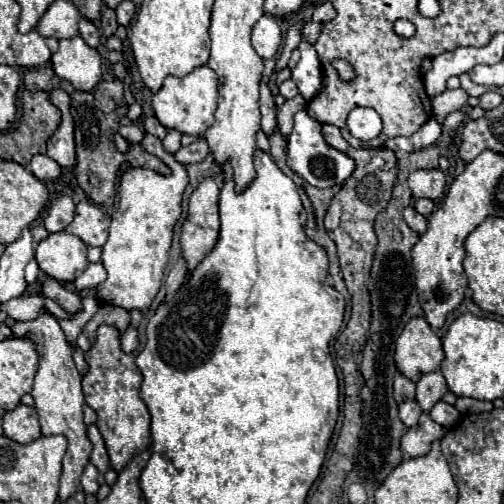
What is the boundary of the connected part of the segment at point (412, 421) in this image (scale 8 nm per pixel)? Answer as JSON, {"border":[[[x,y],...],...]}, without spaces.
{"border":[[[412,400],[412,402],[402,402],[402,404],[400,404],[400,420],[404,422],[404,426],[408,426],[408,428],[416,426],[420,414],[422,414],[422,410],[420,410],[420,406],[418,406],[416,400]]]}

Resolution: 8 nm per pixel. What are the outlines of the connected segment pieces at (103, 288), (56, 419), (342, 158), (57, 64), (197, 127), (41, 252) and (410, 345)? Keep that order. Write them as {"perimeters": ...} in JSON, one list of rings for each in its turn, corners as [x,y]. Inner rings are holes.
{"perimeters":[[[[146,134],[142,146],[150,154],[162,158],[172,168],[172,174],[164,178],[144,168],[128,168],[122,174],[118,190],[118,210],[110,222],[108,242],[102,248],[102,264],[108,272],[108,278],[102,284],[90,288],[88,292],[90,296],[102,300],[104,304],[120,306],[128,312],[130,310],[146,312],[160,290],[172,246],[174,224],[182,214],[182,194],[184,188],[188,186],[188,172],[184,164],[178,164],[174,156],[164,150],[162,140],[158,136]]],[[[40,312],[40,316],[32,322],[16,322],[12,326],[14,336],[18,338],[30,338],[36,340],[38,344],[38,354],[40,354],[40,366],[34,376],[34,388],[32,396],[36,400],[36,410],[40,416],[40,426],[44,436],[52,434],[62,434],[68,440],[68,452],[64,456],[64,468],[62,468],[62,478],[60,478],[60,500],[68,500],[80,486],[80,476],[84,472],[84,466],[90,462],[90,452],[92,444],[86,436],[86,424],[82,422],[82,408],[84,408],[84,394],[80,388],[80,374],[74,366],[72,360],[72,346],[66,342],[66,336],[62,328],[58,326],[56,318]]],[[[300,110],[294,116],[294,128],[288,136],[288,166],[298,176],[308,180],[316,188],[328,188],[328,186],[334,186],[334,184],[342,184],[354,172],[354,160],[326,144],[324,136],[322,136],[322,124],[312,120],[306,114],[306,110]]],[[[80,36],[60,40],[60,48],[52,54],[52,68],[54,72],[68,80],[74,88],[90,92],[98,84],[102,70],[100,70],[100,54],[90,48]]],[[[200,66],[182,78],[168,76],[164,80],[162,88],[152,96],[152,108],[154,108],[160,124],[166,126],[168,130],[172,128],[172,130],[178,130],[182,134],[204,136],[204,132],[214,122],[216,100],[218,100],[218,76],[212,68]]],[[[54,232],[36,246],[36,262],[46,276],[74,282],[88,266],[86,244],[68,232]]],[[[412,318],[402,330],[396,340],[394,360],[398,370],[412,382],[418,382],[420,376],[440,368],[440,362],[444,360],[442,342],[424,318]]]]}

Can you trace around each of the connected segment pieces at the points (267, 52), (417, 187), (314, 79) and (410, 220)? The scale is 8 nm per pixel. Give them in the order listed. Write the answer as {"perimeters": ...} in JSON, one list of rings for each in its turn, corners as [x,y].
{"perimeters":[[[[262,16],[252,30],[252,46],[262,58],[274,58],[282,44],[282,32],[274,18]]],[[[416,170],[408,176],[408,186],[414,198],[438,200],[444,196],[446,178],[442,170]]],[[[300,42],[298,50],[300,50],[300,62],[292,70],[292,80],[296,82],[300,94],[306,100],[310,100],[318,94],[318,90],[322,86],[322,66],[320,66],[320,60],[318,60],[312,44]]],[[[408,206],[406,210],[404,210],[404,220],[406,220],[406,224],[416,232],[416,234],[424,234],[424,230],[426,230],[426,218],[422,216],[422,214],[418,214],[412,206]]]]}

